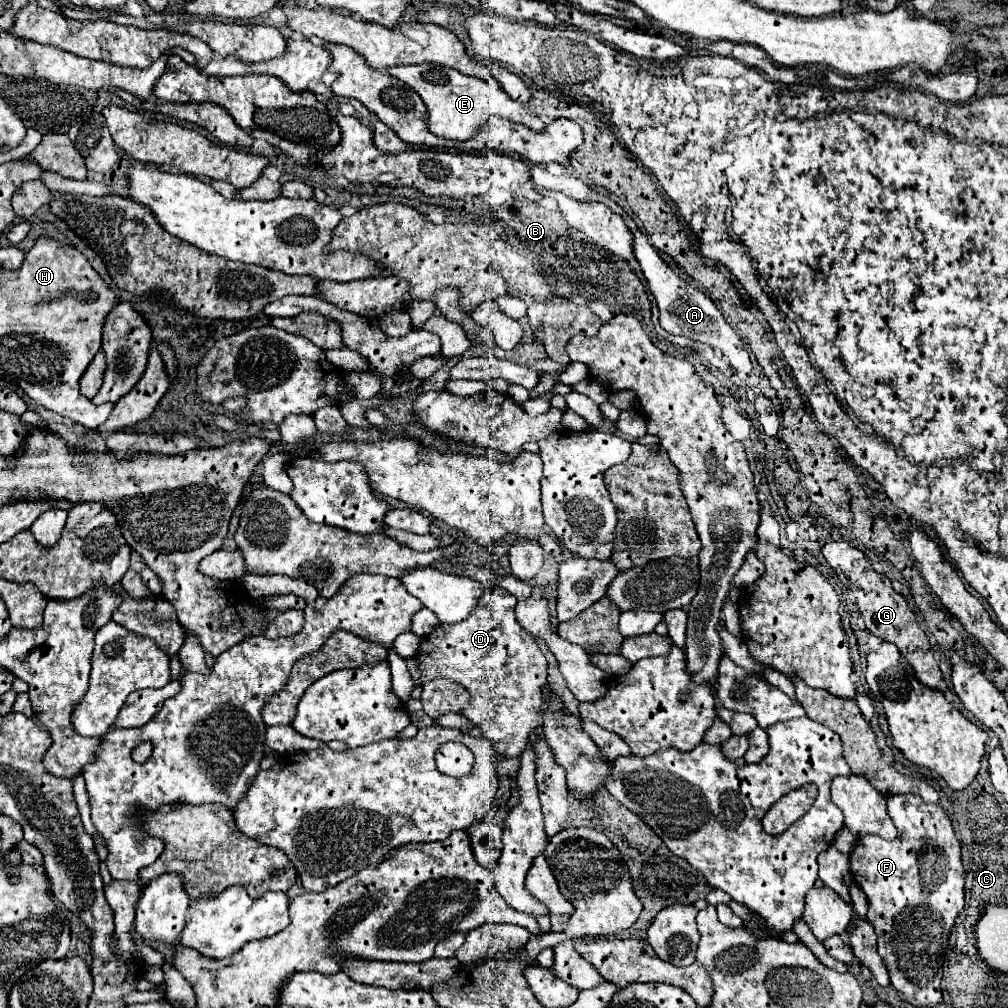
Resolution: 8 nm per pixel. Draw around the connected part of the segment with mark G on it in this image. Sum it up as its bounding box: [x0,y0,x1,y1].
[822,541,946,691]

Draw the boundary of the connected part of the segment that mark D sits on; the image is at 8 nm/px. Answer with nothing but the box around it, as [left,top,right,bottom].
[416,589,548,757]

